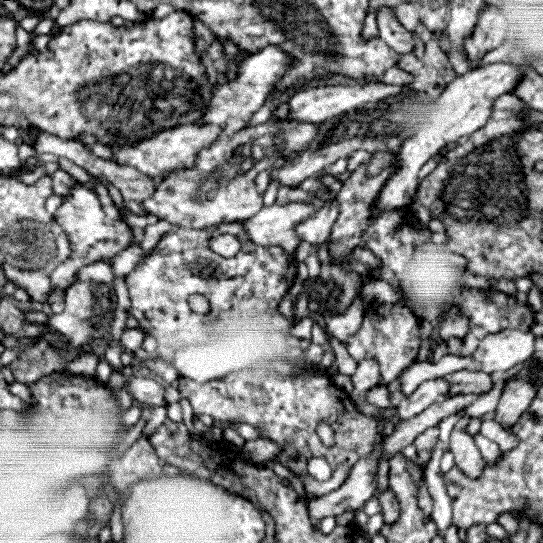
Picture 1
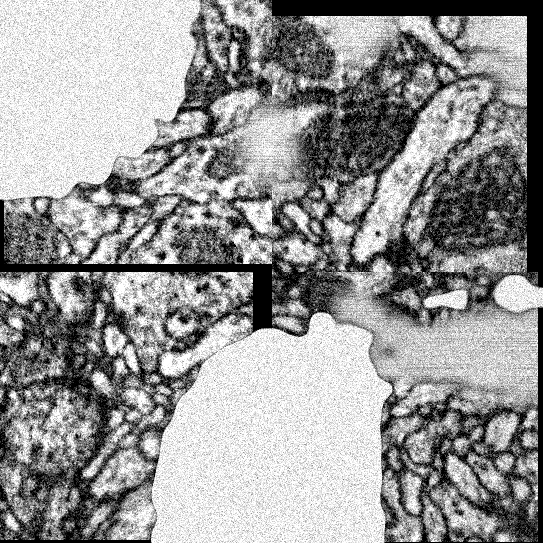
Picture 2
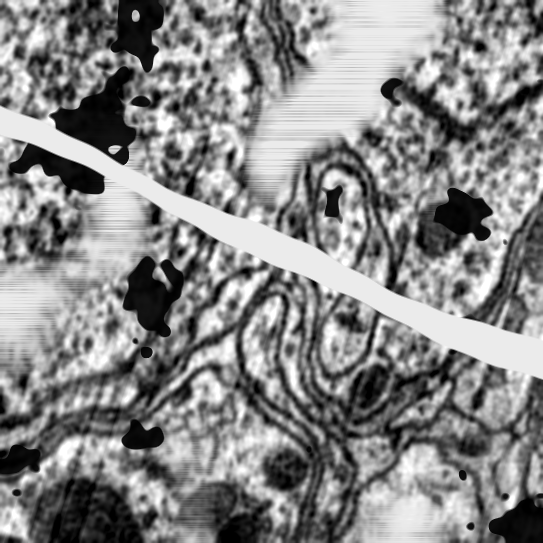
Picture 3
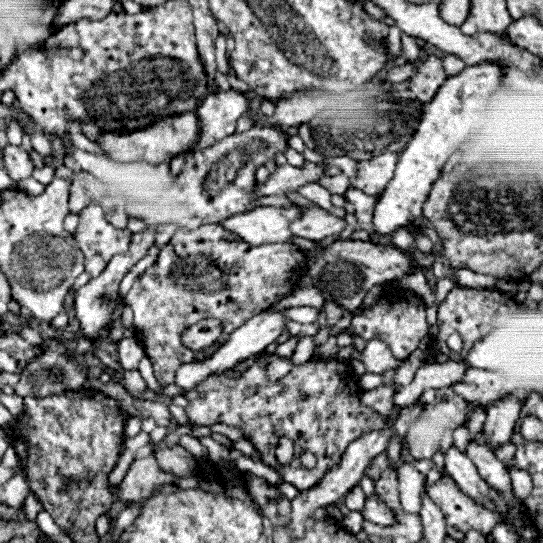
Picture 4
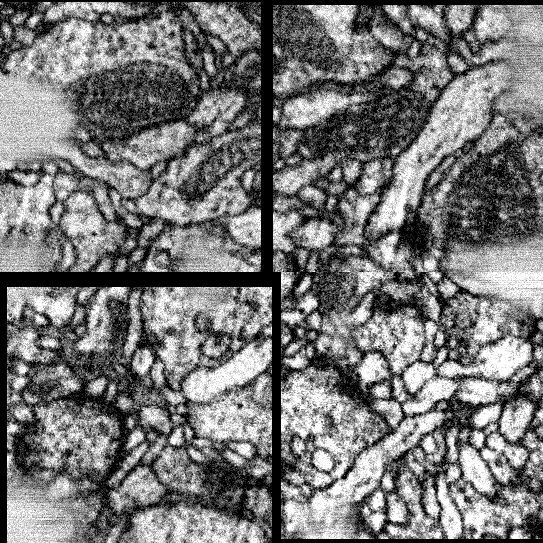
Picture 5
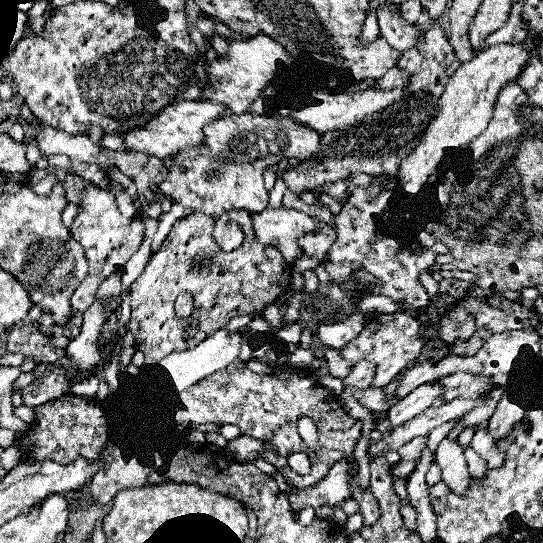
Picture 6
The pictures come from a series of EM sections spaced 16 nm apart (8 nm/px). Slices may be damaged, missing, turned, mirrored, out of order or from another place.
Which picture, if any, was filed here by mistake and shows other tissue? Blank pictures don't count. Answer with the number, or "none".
3

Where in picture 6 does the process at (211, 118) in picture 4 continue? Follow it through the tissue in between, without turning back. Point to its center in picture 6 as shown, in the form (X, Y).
(231, 83)

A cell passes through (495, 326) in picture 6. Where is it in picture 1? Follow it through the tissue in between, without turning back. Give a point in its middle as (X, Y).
(488, 315)

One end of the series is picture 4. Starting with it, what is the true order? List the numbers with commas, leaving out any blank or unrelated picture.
4, 2, 5, 1, 6

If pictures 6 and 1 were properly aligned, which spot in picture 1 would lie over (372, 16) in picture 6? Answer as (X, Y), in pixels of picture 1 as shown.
(371, 16)

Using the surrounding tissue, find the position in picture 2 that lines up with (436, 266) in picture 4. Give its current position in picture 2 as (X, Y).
(428, 277)

